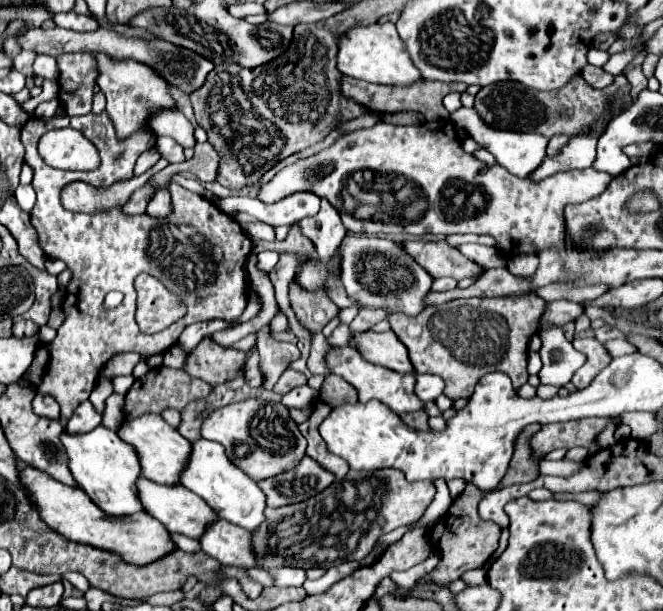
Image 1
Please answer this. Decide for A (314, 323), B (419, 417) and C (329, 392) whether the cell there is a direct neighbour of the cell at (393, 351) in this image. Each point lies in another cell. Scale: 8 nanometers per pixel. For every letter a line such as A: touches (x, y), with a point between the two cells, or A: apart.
A: apart
B: apart
C: apart

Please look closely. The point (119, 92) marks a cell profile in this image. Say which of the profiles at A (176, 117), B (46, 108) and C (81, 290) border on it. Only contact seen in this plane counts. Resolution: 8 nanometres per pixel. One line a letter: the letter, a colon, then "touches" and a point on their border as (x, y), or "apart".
A: touches (159, 112)
B: apart
C: touches (115, 129)

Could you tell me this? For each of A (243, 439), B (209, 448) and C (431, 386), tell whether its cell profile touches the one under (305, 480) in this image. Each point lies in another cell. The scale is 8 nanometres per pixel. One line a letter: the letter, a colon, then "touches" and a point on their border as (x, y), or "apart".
A: touches (283, 471)
B: touches (263, 493)
C: apart

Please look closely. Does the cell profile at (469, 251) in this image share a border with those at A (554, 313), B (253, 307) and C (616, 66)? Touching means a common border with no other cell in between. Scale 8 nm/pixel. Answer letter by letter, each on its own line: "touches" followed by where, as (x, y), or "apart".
A: apart
B: apart
C: apart

